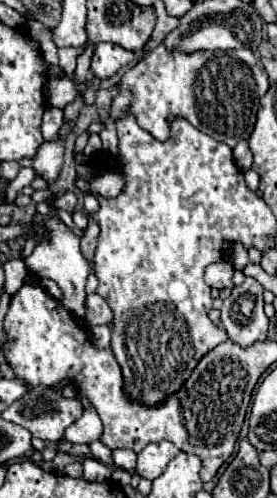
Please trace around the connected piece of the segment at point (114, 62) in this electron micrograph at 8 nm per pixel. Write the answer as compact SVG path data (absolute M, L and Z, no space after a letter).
M100 42L96 46L94 58L92 58L92 72L98 80L110 78L114 76L120 68L128 66L134 58L132 50L126 50L118 44L110 44L110 42Z

